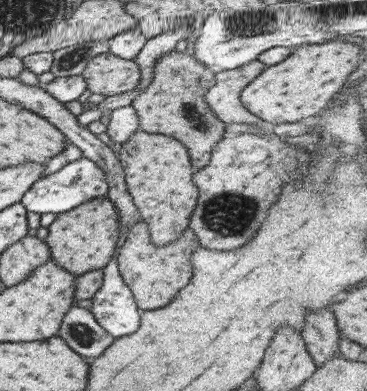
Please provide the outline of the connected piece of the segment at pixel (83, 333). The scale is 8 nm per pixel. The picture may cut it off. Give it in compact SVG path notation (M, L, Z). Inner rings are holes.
M71 306L61 319L59 337L83 357L99 357L114 337L105 332L89 310Z

